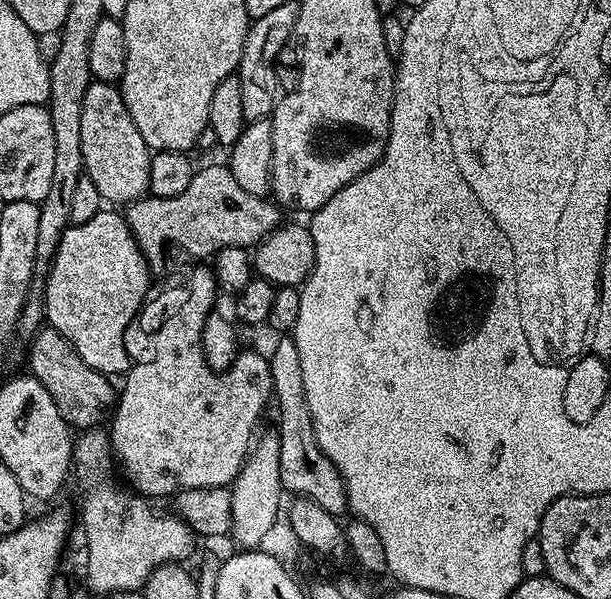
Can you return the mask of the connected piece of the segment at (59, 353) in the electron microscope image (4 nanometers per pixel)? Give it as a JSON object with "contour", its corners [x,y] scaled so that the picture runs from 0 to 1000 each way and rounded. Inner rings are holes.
{"contour":[[[65,548],[49,571],[51,586],[44,591],[44,604],[51,609],[47,623],[70,643],[80,661],[87,661],[87,674],[93,674],[93,688],[100,688],[110,710],[129,721],[160,713],[167,706],[162,703],[183,689],[191,671],[190,646],[188,651],[182,646],[183,633],[137,608],[119,574],[90,551]]]}

